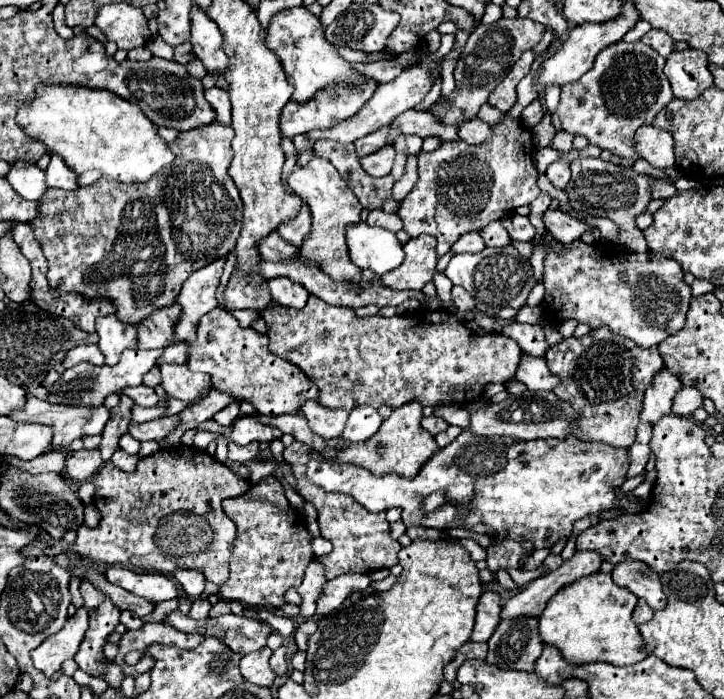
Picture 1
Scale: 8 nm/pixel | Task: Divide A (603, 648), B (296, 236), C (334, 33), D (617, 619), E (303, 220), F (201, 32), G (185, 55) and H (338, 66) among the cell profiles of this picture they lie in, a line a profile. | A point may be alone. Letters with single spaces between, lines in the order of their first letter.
A D
B E
C
F
G
H

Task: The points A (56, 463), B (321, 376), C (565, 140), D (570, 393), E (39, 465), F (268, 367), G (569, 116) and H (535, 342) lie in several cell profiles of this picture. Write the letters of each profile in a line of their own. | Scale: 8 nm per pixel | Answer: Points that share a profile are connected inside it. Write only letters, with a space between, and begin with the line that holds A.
A E
B
C
D
F
G
H

